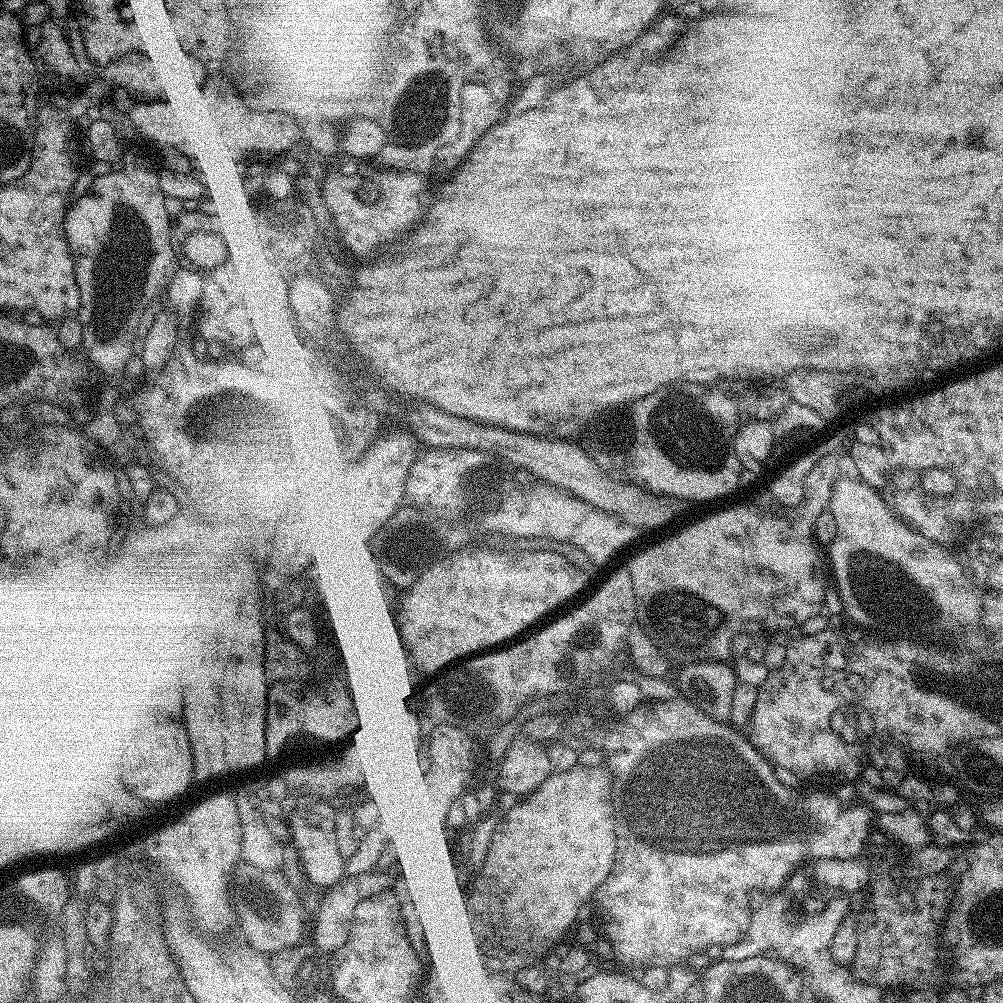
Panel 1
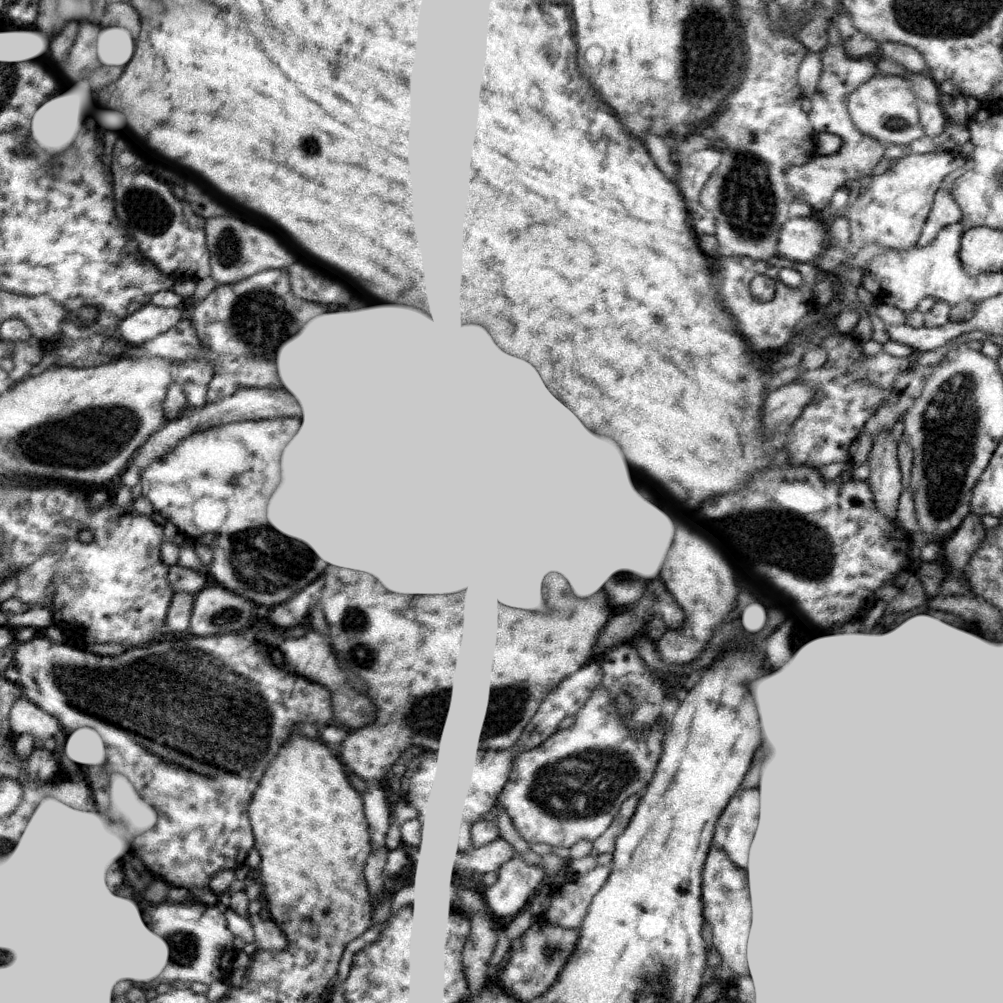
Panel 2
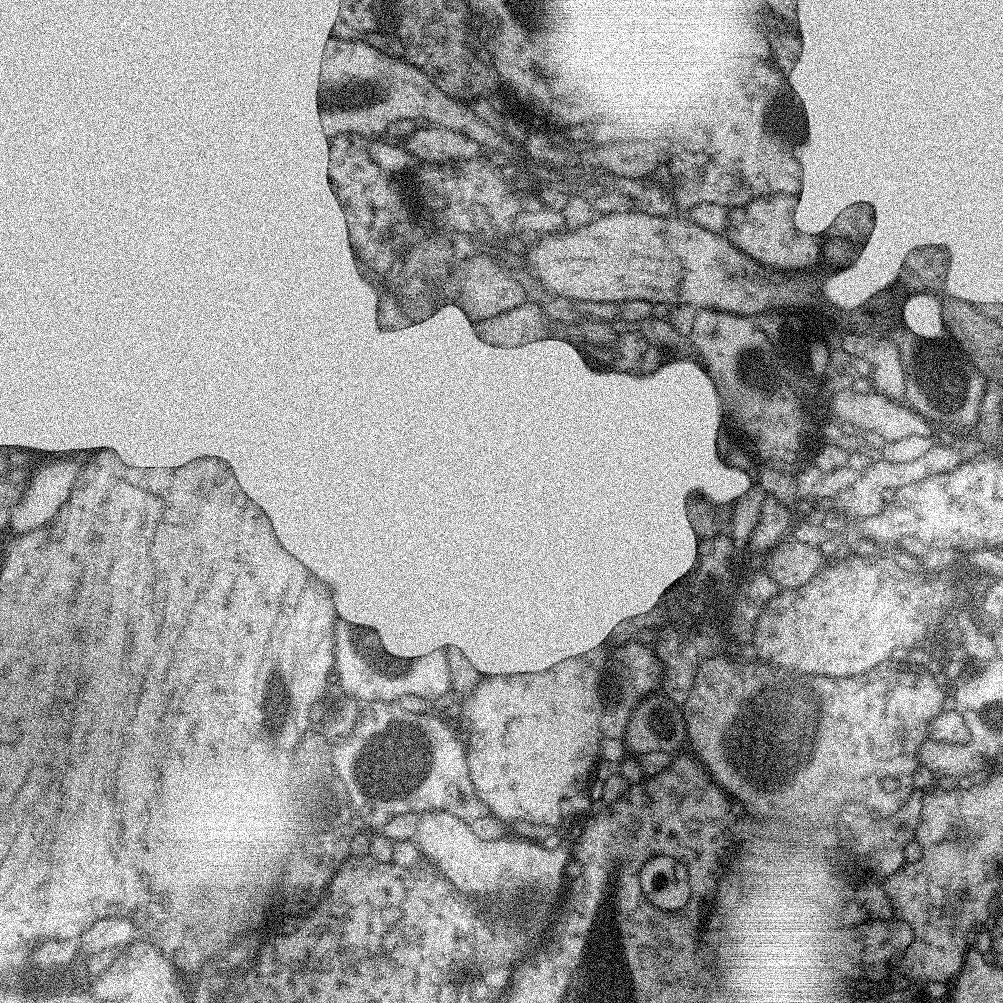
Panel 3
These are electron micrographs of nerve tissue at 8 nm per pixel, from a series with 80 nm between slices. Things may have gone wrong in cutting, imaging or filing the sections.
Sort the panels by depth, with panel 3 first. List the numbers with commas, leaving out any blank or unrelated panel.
3, 1, 2

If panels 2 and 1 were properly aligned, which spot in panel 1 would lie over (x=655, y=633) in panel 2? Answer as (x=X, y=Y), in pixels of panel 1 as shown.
(x=311, y=612)

